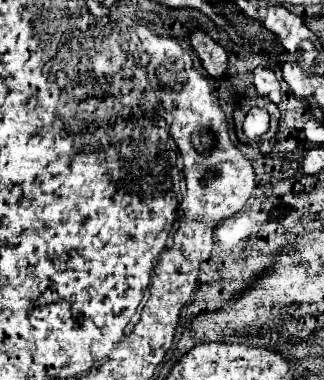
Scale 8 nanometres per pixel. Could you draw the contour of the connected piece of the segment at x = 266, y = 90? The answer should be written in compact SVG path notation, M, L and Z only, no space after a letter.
M256 66L252 74L254 74L254 86L256 86L258 96L268 96L274 104L278 104L280 102L280 82L274 70L266 66Z

